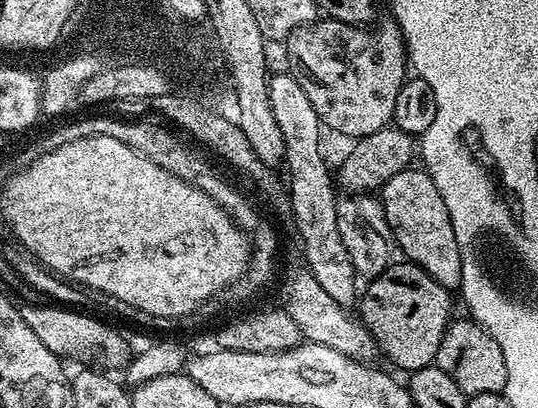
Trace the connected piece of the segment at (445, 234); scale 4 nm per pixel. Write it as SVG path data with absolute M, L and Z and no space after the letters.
M407 168L392 176L380 189L380 201L382 211L386 213L386 225L392 231L393 241L403 250L405 257L414 265L420 267L432 280L447 288L454 288L462 280L462 256L463 247L458 245L456 232L452 228L452 220L448 216L448 208L444 208L444 196L436 188L436 184L430 179L425 169Z

